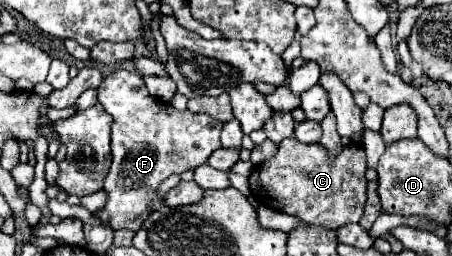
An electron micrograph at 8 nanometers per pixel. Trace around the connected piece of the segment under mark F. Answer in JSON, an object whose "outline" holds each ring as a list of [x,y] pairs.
{"outline":[[[116,70],[98,86],[98,102],[112,114],[112,166],[104,182],[108,204],[98,216],[114,230],[140,230],[150,212],[146,206],[154,200],[156,188],[170,174],[182,174],[204,164],[220,144],[222,122],[208,114],[194,114],[190,110],[176,110],[168,102],[160,102],[146,92],[140,74]]]}

